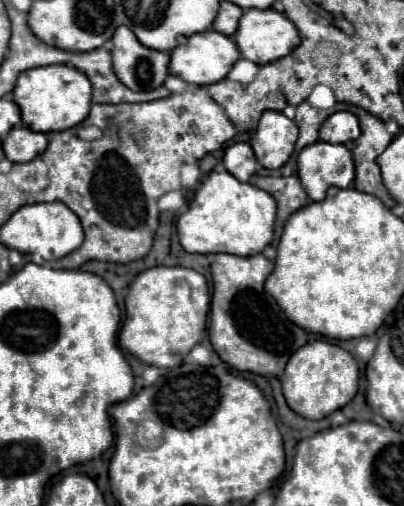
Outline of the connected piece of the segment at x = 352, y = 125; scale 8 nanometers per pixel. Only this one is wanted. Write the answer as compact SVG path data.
M338 111L330 115L320 127L320 139L326 143L348 143L360 137L360 127L356 115L350 111Z

